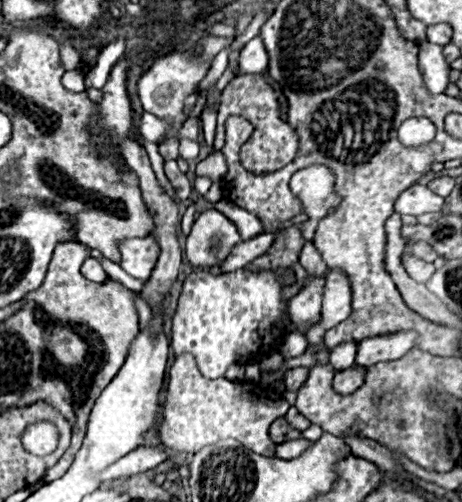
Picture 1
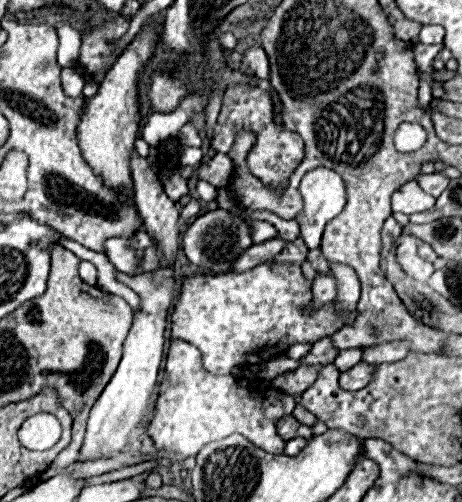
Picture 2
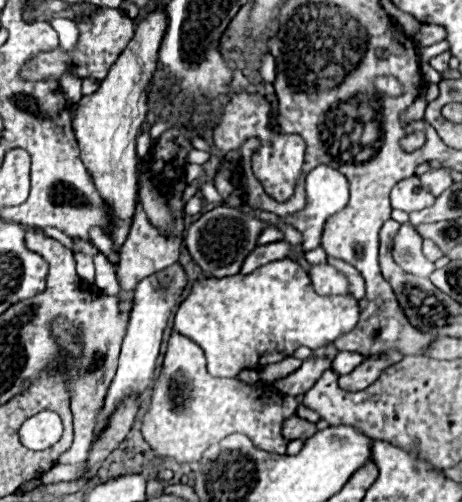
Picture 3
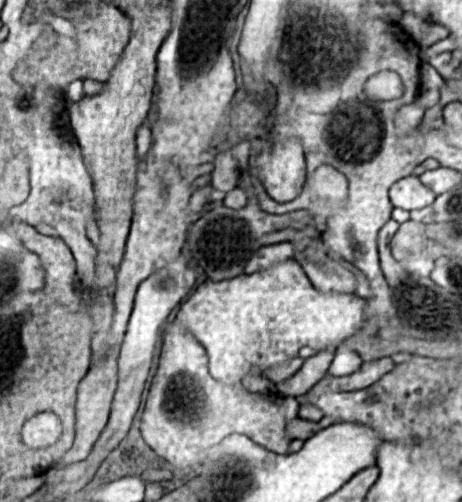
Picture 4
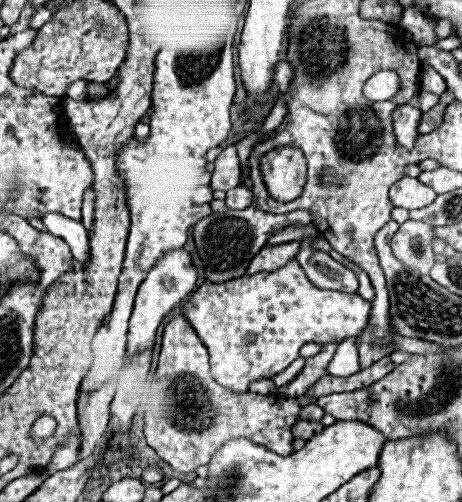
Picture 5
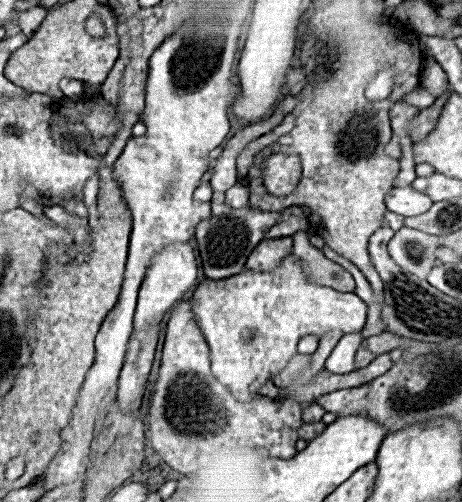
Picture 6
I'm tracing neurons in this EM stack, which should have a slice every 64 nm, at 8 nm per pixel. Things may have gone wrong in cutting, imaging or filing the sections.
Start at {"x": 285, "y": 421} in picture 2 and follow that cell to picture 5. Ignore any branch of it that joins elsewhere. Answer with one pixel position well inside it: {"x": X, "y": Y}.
{"x": 301, "y": 430}

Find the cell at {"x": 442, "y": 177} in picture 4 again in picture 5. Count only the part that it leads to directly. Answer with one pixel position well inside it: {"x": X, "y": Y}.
{"x": 443, "y": 181}

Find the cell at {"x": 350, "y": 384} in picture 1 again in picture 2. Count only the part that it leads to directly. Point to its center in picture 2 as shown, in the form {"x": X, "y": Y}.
{"x": 360, "y": 376}

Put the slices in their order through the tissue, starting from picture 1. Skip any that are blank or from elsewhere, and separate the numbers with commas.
1, 2, 3, 4, 5, 6

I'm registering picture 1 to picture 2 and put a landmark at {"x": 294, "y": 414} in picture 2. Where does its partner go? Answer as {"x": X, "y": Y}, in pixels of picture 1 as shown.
{"x": 289, "y": 417}

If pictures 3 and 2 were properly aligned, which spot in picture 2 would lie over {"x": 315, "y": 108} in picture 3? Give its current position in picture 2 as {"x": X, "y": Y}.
{"x": 315, "y": 108}

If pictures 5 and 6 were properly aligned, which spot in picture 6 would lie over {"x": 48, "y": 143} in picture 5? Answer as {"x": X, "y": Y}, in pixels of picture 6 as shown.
{"x": 48, "y": 140}

